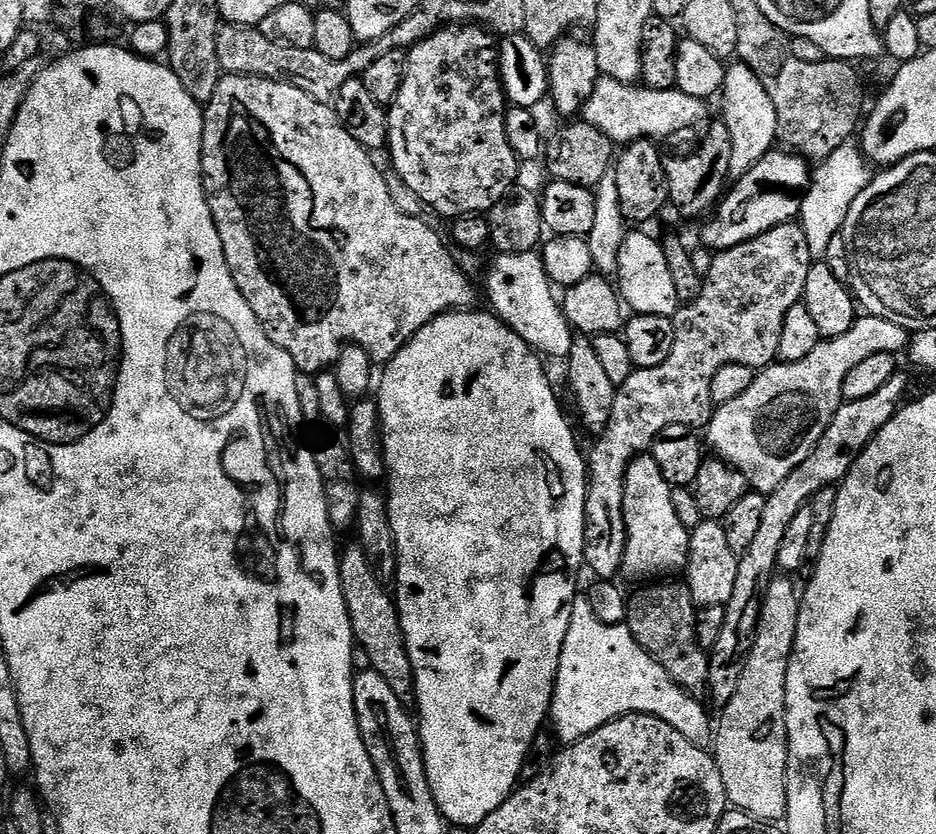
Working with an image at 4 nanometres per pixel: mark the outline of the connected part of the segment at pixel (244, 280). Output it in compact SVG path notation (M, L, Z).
M221 75L218 82L218 90L214 90L214 98L210 98L210 102L203 109L204 113L204 137L202 138L202 158L200 159L200 171L204 177L204 196L208 200L210 206L210 214L216 223L218 230L218 238L222 238L222 250L226 254L226 262L230 266L230 274L234 278L234 282L238 286L238 290L242 294L242 298L246 298L246 302L250 302L250 310L254 310L254 314L258 318L258 322L262 326L262 330L266 330L266 334L270 338L270 342L274 342L274 346L278 346L282 350L286 350L286 354L290 354L290 358L294 358L297 373L315 374L331 369L336 363L338 354L345 343L357 344L362 350L366 350L366 354L377 365L383 366L394 358L394 354L398 354L398 350L402 350L402 346L406 346L406 342L418 330L422 330L422 326L426 326L435 316L442 315L443 312L453 310L468 310L473 307L472 304L476 300L476 292L472 289L473 281L461 270L457 263L457 257L454 255L453 249L427 224L427 219L411 216L402 213L394 206L393 199L387 193L387 182L385 173L380 173L380 168L371 160L369 149L362 147L358 142L354 142L354 138L350 138L350 134L340 125L340 119L336 116L335 107L318 102L314 98L310 98L302 90L298 90L294 86L285 84L282 80L267 80L261 76L230 76Z

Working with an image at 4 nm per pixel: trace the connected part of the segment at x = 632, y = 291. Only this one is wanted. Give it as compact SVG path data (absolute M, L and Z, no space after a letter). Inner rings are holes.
M642 230L629 231L620 246L616 285L625 305L642 316L674 316L680 307L677 290L671 281L663 245Z

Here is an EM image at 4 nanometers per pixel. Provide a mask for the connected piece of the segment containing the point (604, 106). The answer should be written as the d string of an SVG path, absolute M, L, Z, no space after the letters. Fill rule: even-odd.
M601 76L584 106L582 120L596 127L616 146L632 144L635 140L663 142L675 132L684 132L695 124L703 125L709 119L708 107L705 101L690 98L690 94L682 94L676 88L650 90L636 84L623 84L609 76Z

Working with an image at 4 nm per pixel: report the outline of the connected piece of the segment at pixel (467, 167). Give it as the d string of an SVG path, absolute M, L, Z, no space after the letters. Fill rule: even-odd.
M450 24L440 27L433 36L428 36L422 42L418 42L412 48L407 49L407 53L408 65L406 66L406 78L402 82L402 90L398 90L394 102L387 109L388 143L386 152L392 155L391 171L400 176L402 182L418 196L425 209L431 210L433 208L440 216L455 218L457 216L486 214L506 193L512 191L517 183L516 175L522 168L521 161L516 159L514 150L510 150L510 142L506 142L506 122L504 121L506 97L504 87L500 85L497 37L487 28L482 28L478 24Z

